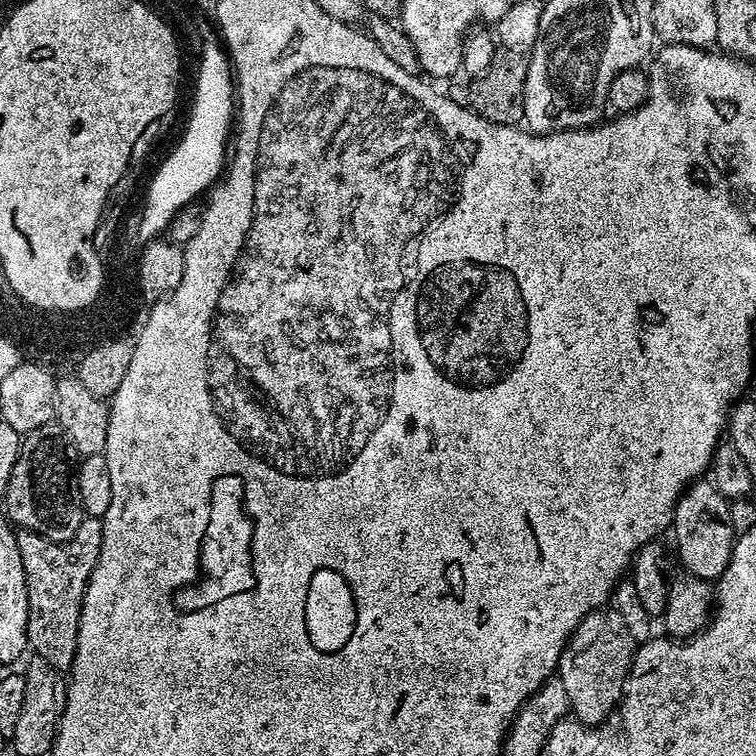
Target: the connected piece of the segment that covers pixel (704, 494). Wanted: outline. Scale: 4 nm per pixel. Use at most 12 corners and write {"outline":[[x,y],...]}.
{"outline":[[701,478],[685,488],[671,531],[683,571],[709,582],[738,533],[730,502]]}

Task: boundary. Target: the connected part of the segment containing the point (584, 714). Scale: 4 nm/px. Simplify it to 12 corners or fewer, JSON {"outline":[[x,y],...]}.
{"outline":[[612,606],[586,614],[560,655],[571,715],[600,726],[638,644]]}

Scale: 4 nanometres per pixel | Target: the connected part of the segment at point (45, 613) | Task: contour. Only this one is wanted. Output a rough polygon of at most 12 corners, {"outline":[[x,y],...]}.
{"outline":[[101,517],[62,544],[16,534],[28,648],[62,674],[78,650]]}

